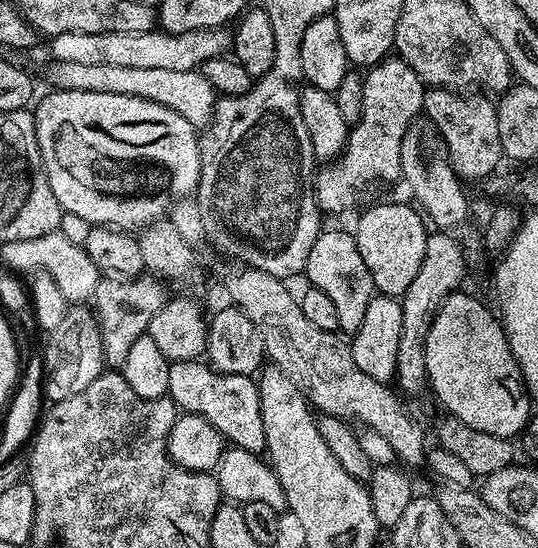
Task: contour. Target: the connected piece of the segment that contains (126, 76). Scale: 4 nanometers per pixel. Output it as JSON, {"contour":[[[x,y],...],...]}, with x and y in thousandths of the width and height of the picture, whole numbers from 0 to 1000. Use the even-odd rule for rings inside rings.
{"contour":[[[143,111],[108,115],[108,139],[99,157],[112,166],[147,170],[230,170],[238,177],[268,177],[290,184],[342,214],[362,235],[375,235],[398,215],[401,168],[374,128],[260,126],[240,119],[149,119]]]}

